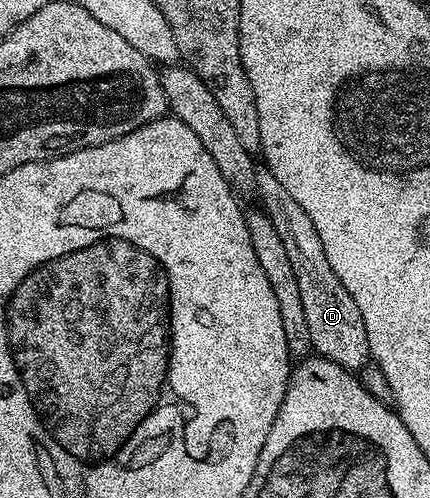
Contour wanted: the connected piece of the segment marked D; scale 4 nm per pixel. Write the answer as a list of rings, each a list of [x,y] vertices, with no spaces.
[[[267,167],[260,168],[256,175],[256,198],[259,199],[262,212],[271,219],[271,225],[278,232],[279,239],[282,240],[283,247],[289,257],[291,267],[294,269],[295,280],[298,282],[299,295],[302,296],[303,311],[306,312],[307,327],[310,328],[311,343],[314,352],[328,361],[335,362],[339,366],[349,370],[349,372],[359,371],[369,360],[369,344],[367,343],[367,333],[363,322],[363,315],[359,312],[359,307],[347,292],[347,287],[340,282],[335,271],[331,271],[331,265],[324,254],[323,243],[320,242],[319,235],[316,234],[315,223],[307,216],[307,211],[299,207],[299,203],[287,192],[287,187],[280,183],[279,179],[270,172]]]

